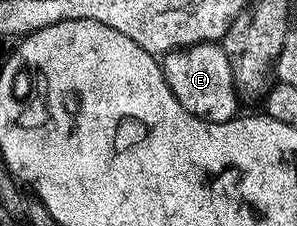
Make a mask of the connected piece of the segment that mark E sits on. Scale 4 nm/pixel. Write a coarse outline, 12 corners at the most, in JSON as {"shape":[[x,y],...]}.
{"shape":[[218,42],[161,59],[163,76],[189,113],[236,118],[237,88]]}

